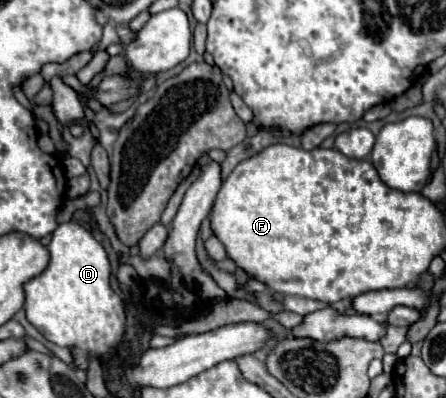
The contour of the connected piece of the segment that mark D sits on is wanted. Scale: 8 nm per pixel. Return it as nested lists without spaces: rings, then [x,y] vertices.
[[[68,221],[60,223],[56,231],[52,233],[52,239],[48,243],[48,253],[50,253],[50,263],[48,267],[34,279],[24,283],[24,311],[26,319],[52,343],[62,345],[62,347],[72,347],[76,365],[86,369],[86,353],[96,353],[104,355],[110,347],[116,347],[122,339],[124,325],[126,325],[126,315],[120,297],[114,293],[110,287],[110,261],[104,251],[104,247],[92,237],[90,231],[86,231],[80,223]]]

